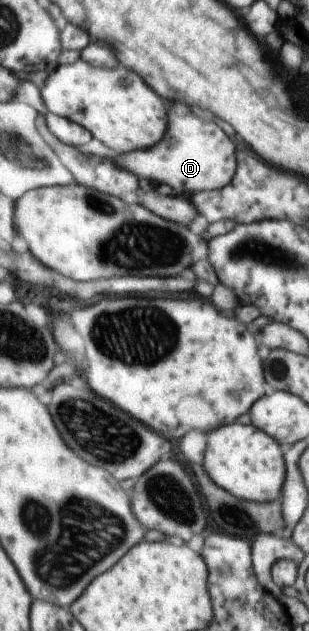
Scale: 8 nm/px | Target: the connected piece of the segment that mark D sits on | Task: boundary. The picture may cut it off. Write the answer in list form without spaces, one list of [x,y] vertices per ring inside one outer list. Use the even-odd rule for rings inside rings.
[[[175,107],[167,108],[167,116],[167,133],[159,143],[147,149],[116,155],[112,158],[113,163],[154,186],[167,184],[173,193],[203,192],[227,185],[235,171],[235,148],[225,134],[211,121],[201,121],[193,113],[187,113],[185,119],[185,115],[179,115]]]

